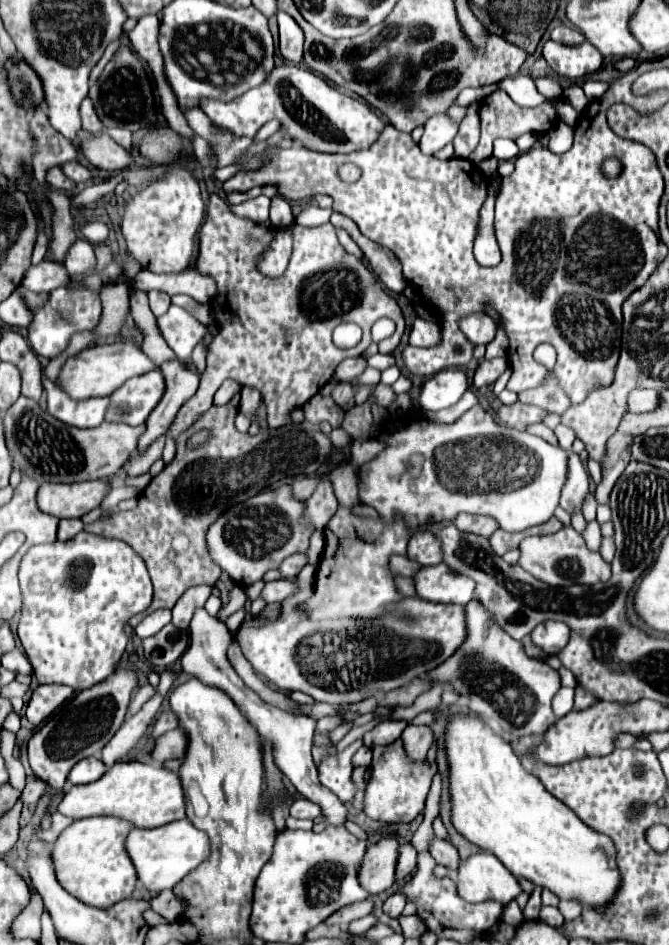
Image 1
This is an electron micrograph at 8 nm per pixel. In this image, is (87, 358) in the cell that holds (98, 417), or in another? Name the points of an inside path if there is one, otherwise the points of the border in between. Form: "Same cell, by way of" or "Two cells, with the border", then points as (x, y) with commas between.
Two cells, with the border (55, 382), (55, 384), (61, 390), (64, 390), (64, 393), (67, 393), (72, 399), (75, 399), (76, 401), (91, 399), (94, 397), (109, 397)

